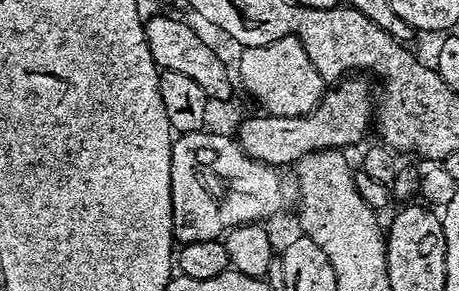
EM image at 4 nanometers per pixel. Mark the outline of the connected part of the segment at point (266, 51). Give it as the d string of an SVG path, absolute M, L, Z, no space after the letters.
M280 38L271 44L247 46L240 51L241 59L235 66L235 74L245 85L245 90L258 102L264 113L298 118L310 114L325 95L327 83L319 76L315 64L307 56L303 44L297 38Z

